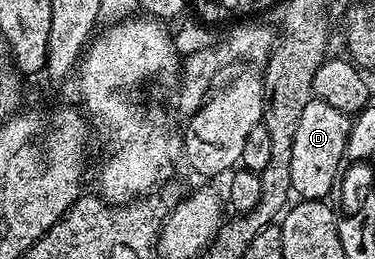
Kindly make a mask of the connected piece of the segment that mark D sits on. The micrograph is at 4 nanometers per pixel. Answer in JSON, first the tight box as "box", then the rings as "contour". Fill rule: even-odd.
{"box":[291,99,351,201],"contour":[[[311,99],[304,107],[292,144],[291,187],[301,200],[321,201],[329,198],[333,189],[335,192],[336,182],[343,168],[342,156],[350,137],[351,124],[351,118],[347,114],[336,111],[336,107],[328,107],[328,103],[323,101]]]}

